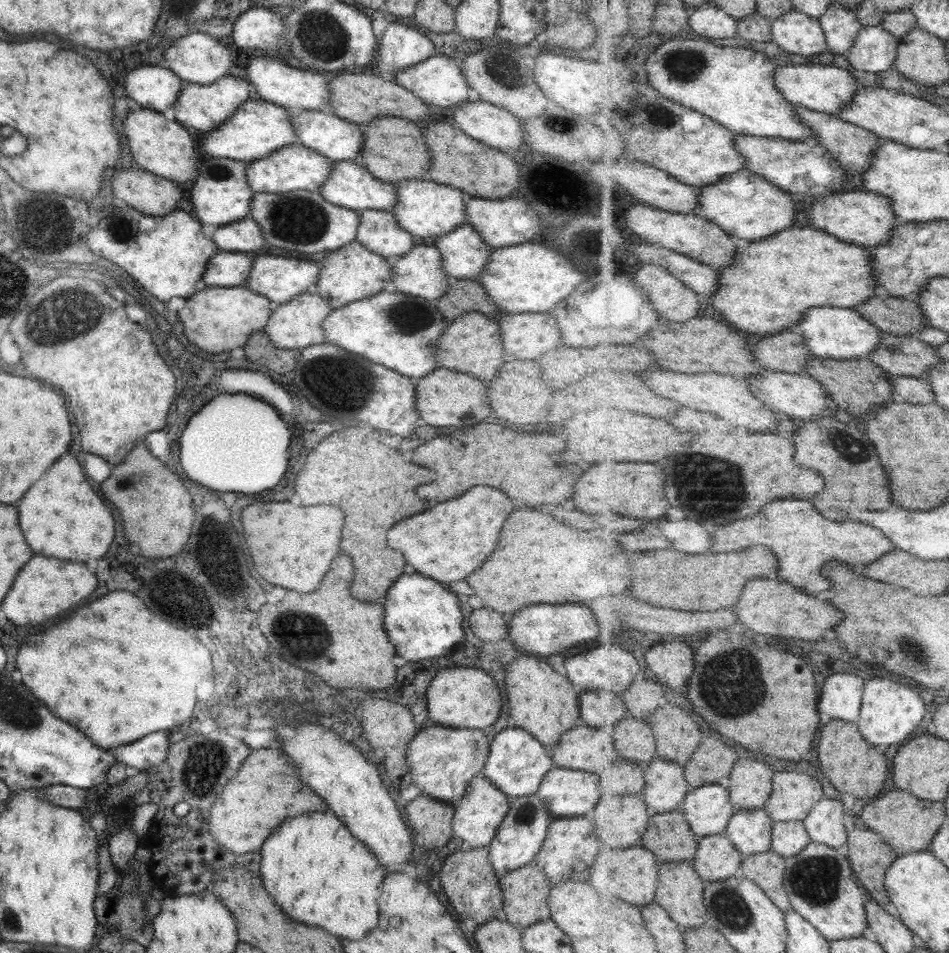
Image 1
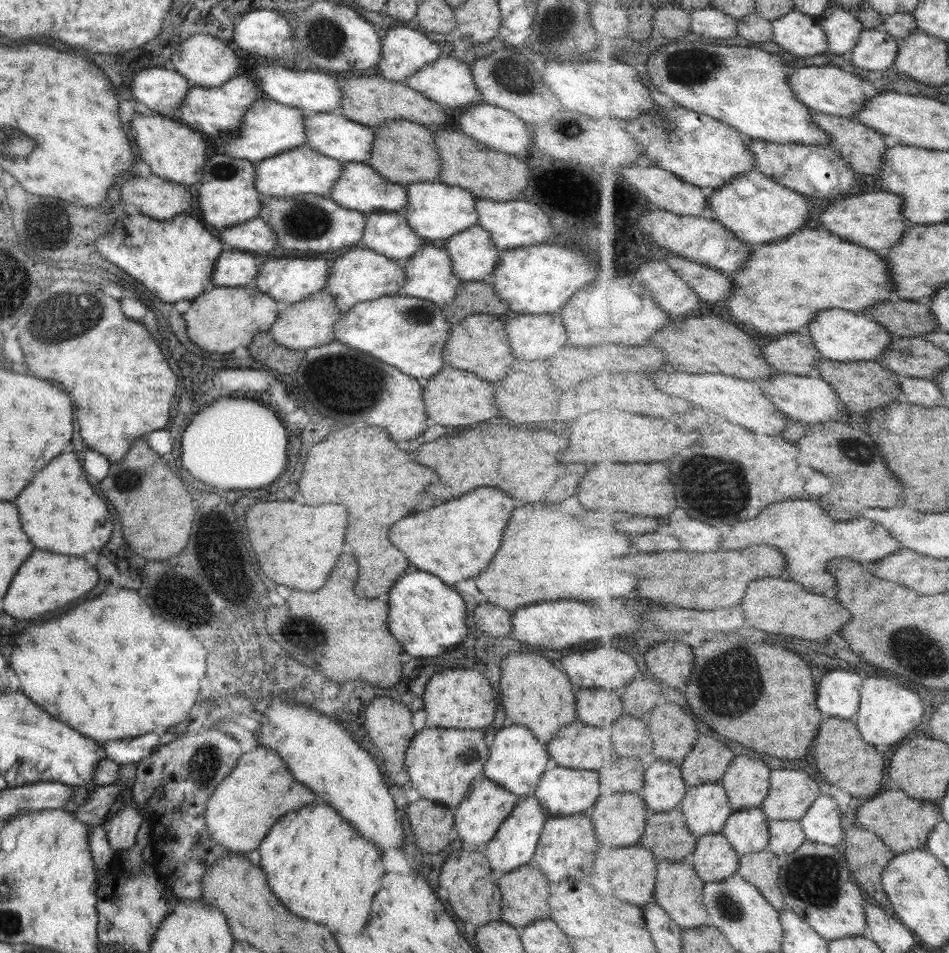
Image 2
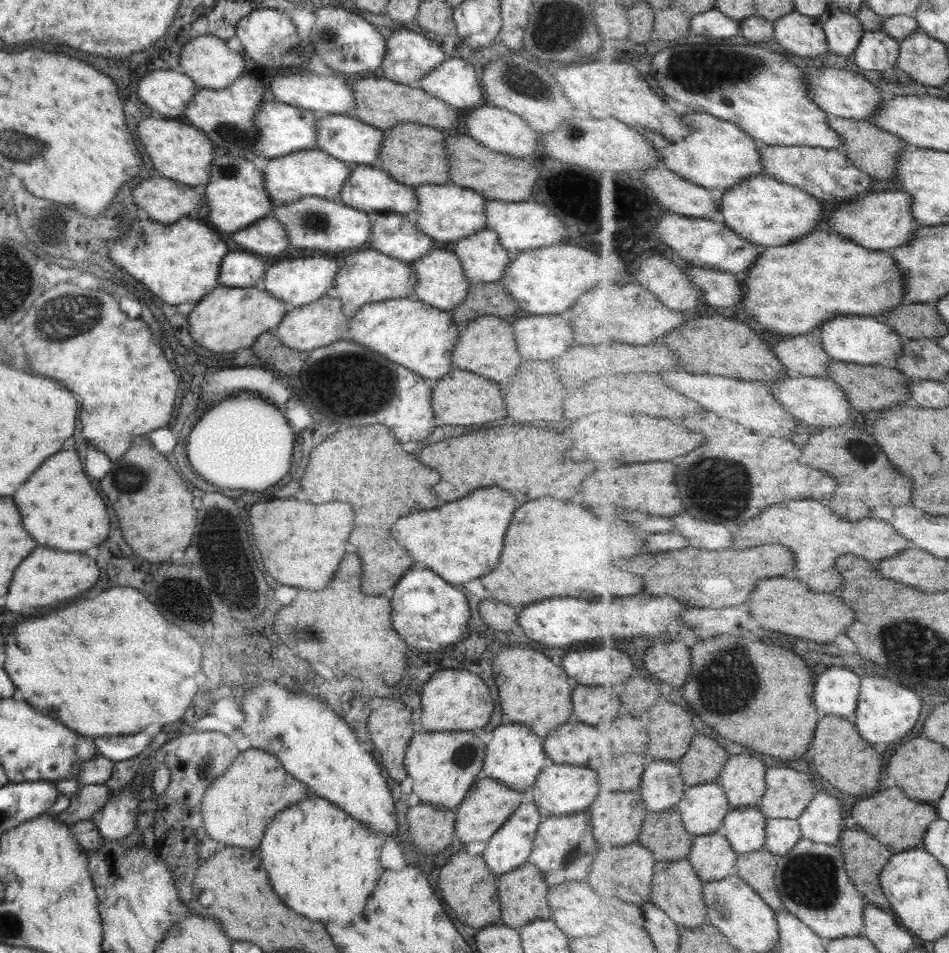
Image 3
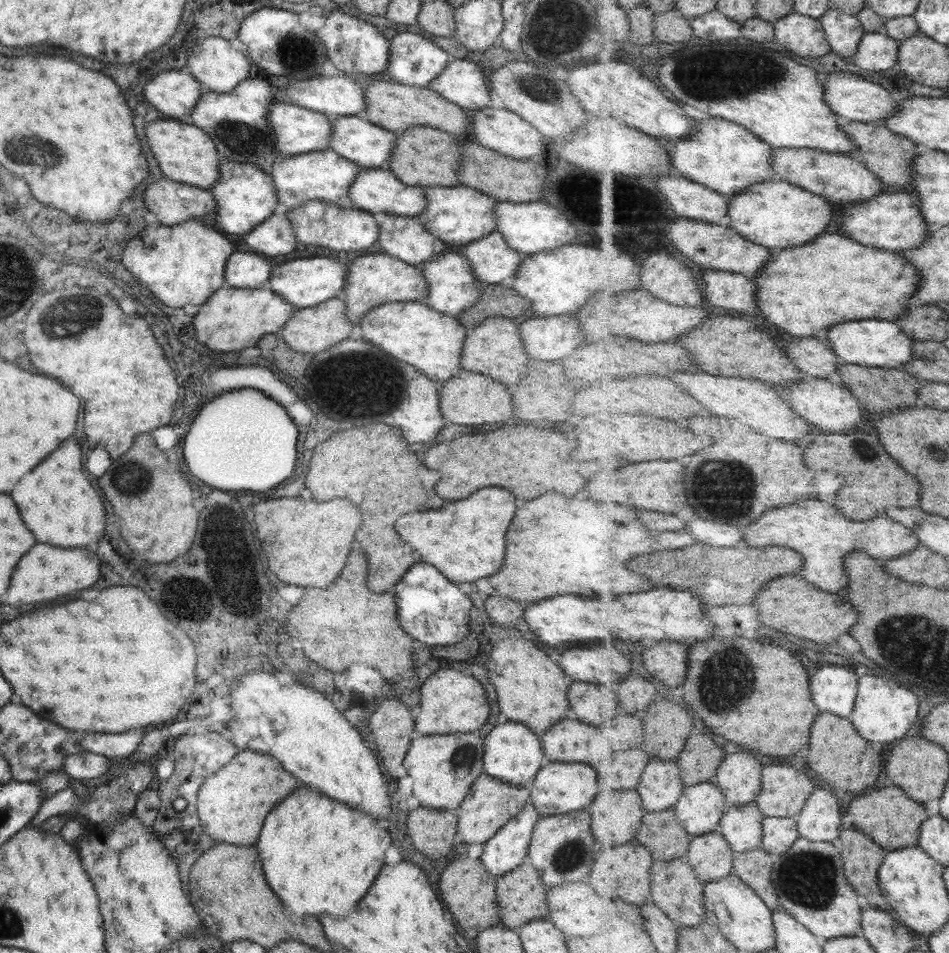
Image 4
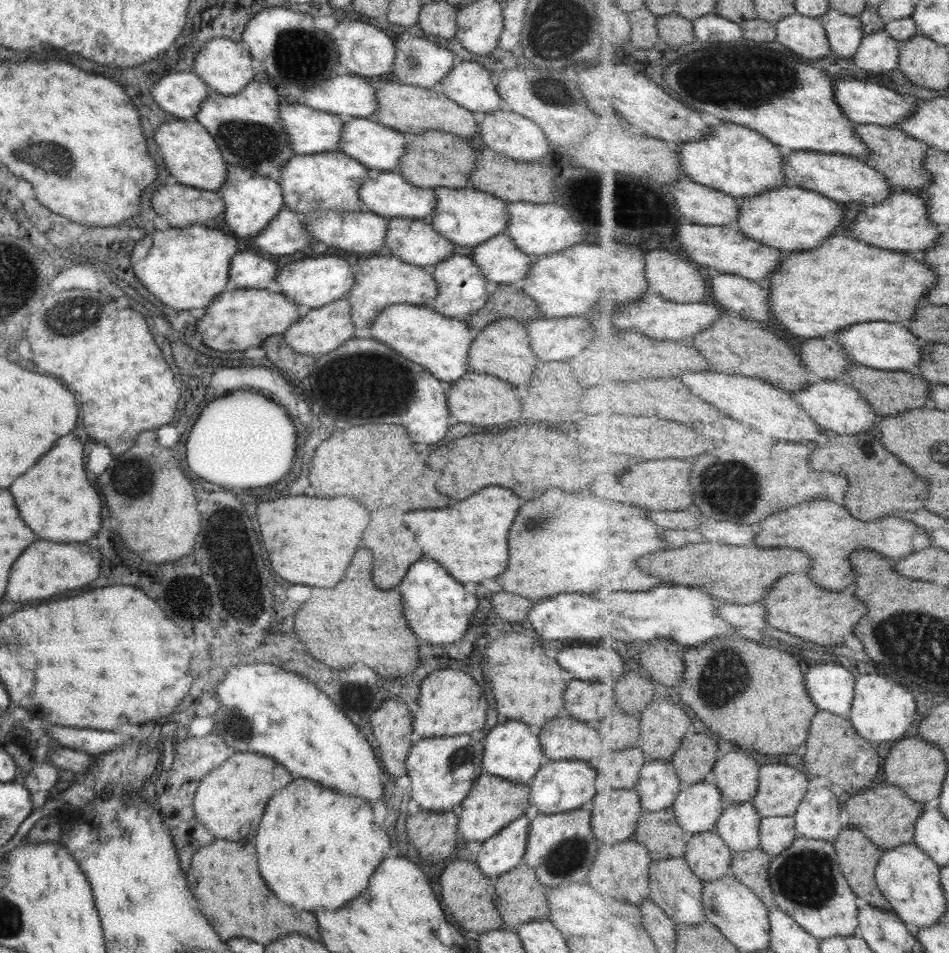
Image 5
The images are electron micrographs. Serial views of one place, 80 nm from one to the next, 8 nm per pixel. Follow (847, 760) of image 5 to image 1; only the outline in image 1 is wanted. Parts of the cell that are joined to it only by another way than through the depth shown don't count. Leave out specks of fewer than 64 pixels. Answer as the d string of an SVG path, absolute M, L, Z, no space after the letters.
M831 720L819 740L819 760L821 760L821 770L831 776L831 782L835 788L841 792L849 792L857 798L871 798L877 796L883 790L883 784L889 774L887 766L887 756L881 754L875 746L871 746L859 732L853 722L845 720Z

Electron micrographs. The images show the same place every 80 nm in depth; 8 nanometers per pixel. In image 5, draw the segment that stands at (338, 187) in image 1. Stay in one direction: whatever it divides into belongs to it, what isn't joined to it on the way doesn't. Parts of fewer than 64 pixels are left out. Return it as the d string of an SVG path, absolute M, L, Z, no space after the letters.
M377 171L362 181L357 189L357 196L362 203L369 207L371 213L377 216L389 218L402 218L427 221L434 211L436 198L431 189L416 188L409 184L397 171Z

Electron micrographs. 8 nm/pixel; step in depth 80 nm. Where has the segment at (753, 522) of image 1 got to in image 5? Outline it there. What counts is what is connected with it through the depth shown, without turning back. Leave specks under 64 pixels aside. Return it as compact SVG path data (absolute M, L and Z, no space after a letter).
M811 500L799 506L793 506L785 512L777 512L769 516L761 526L757 526L757 544L765 548L799 548L812 556L813 580L823 588L833 592L841 592L851 586L858 577L853 570L851 554L859 549L871 549L884 554L889 560L896 561L905 558L908 553L915 553L933 546L929 533L917 524L911 524L903 517L888 515L877 522L861 522L849 514L849 510L831 500Z

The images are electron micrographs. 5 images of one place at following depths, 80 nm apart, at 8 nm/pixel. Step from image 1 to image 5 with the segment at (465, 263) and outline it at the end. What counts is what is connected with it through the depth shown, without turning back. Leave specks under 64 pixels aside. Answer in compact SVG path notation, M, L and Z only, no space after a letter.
M505 233L471 247L470 257L491 287L517 286L526 277L533 261Z

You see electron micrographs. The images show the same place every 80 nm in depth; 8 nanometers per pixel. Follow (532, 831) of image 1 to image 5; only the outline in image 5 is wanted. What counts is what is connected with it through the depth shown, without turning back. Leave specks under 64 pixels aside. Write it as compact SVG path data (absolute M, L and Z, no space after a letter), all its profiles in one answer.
M519 816L481 843L481 850L475 854L475 864L485 876L493 880L522 862L528 824L529 818Z

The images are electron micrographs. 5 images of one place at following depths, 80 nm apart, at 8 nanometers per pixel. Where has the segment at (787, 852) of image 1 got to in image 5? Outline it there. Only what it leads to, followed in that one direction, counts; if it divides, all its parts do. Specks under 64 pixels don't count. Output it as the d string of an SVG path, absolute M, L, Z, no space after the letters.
M770 816L761 821L760 846L773 857L787 851L797 836L794 816Z

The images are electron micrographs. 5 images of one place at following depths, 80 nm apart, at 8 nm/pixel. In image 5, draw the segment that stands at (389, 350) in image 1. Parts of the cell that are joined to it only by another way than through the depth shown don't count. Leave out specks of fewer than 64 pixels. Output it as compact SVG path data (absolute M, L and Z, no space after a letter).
M391 304L383 308L369 328L371 338L379 340L397 354L425 367L437 380L449 385L468 370L467 353L474 332L461 319L443 316L425 306Z

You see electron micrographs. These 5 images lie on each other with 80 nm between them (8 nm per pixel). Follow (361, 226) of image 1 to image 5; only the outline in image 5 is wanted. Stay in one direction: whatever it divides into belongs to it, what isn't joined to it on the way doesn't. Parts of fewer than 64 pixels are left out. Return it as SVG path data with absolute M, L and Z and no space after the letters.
M389 218L385 248L404 264L431 269L453 256L455 246L444 239L427 221Z

